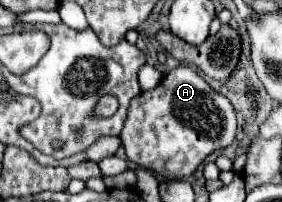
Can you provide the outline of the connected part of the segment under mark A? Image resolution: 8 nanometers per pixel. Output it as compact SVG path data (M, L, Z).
M179 65L177 69L169 71L161 83L145 93L139 93L131 105L129 105L129 113L125 119L125 127L121 131L121 141L123 147L127 151L127 157L131 163L155 171L159 175L163 175L165 179L185 179L189 175L195 173L195 169L215 151L223 151L225 147L229 147L235 139L235 109L231 105L231 101L213 91L209 87L209 83L191 67L187 65Z

